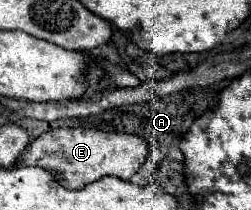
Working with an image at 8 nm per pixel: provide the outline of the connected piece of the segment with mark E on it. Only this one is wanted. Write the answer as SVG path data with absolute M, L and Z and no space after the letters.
M53 129L39 135L21 155L25 165L37 165L55 175L55 179L67 189L81 189L87 183L113 175L119 179L129 179L147 161L151 147L145 139L129 133L103 133L97 129Z

